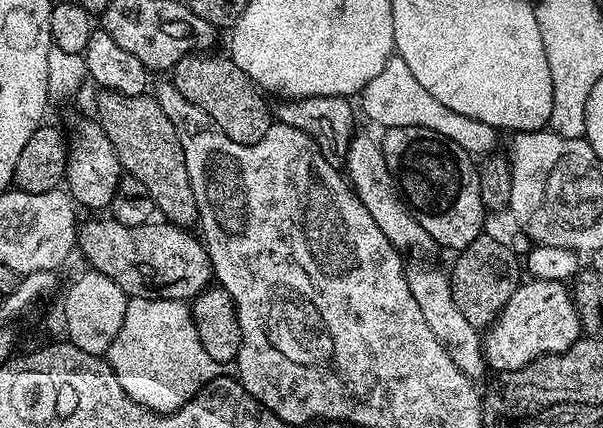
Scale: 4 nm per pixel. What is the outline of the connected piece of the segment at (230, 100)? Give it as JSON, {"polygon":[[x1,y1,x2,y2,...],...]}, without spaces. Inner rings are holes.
{"polygon":[[193,53,182,57,170,69,170,81,190,101,190,105,198,105,202,113,230,141,242,145,254,145,266,137,266,129,274,122,273,112,264,104,265,96,259,87,234,65,230,57,224,59,213,53],[264,98,264,99,263,99]]}

